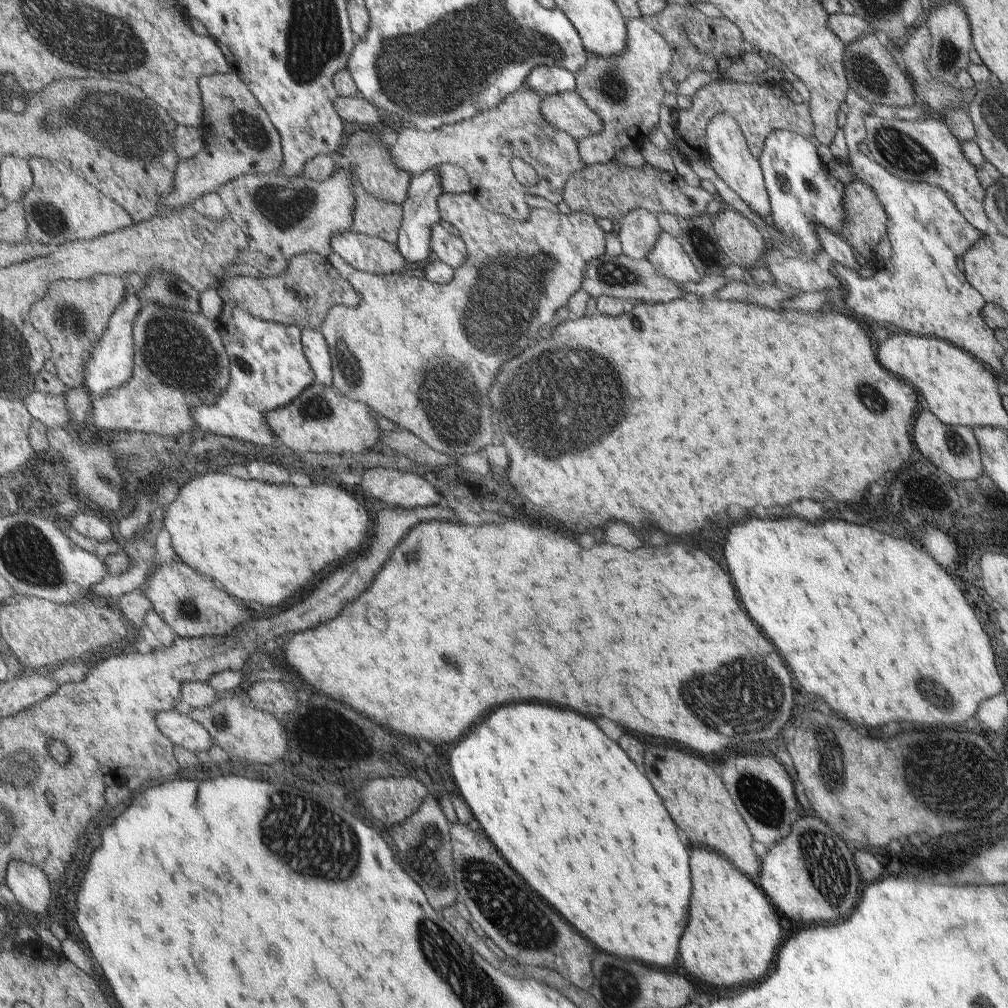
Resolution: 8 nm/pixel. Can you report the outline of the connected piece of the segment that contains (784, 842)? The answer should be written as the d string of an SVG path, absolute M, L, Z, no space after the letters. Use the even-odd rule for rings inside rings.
M803 816L797 822L793 822L791 834L781 838L777 846L769 847L761 859L758 885L781 914L801 924L811 924L811 922L833 924L839 918L849 916L859 896L857 894L859 876L855 872L847 846L821 820L813 816ZM803 858L805 858L805 864L803 864Z

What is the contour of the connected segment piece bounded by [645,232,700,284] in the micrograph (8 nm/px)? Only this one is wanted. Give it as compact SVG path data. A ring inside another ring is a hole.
M666 232L659 235L645 259L653 265L653 268L656 268L657 272L663 273L673 282L678 284L699 282L700 273L684 247L680 245L680 240L669 236Z

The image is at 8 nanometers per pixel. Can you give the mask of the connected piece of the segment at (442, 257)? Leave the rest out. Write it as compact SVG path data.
M438 223L430 231L429 246L439 261L454 270L466 261L467 250L463 240L445 231Z

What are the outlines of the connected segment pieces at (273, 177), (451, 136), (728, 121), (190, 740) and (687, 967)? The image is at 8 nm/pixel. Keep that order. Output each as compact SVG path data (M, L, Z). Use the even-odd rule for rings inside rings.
M339 159L336 172L326 181L317 182L304 176L290 179L281 172L243 175L229 181L218 193L228 206L229 216L240 224L244 234L248 234L250 245L241 254L241 261L251 265L263 277L269 277L269 274L277 276L284 273L291 258L297 254L317 253L329 258L334 253L333 237L351 231L354 225L356 196L352 191L353 181L350 171L350 166Z
M524 84L516 90L515 93L508 95L504 98L503 101L500 102L499 105L484 110L483 113L477 113L475 117L471 117L469 120L454 122L452 125L445 125L441 129L437 129L436 131L427 132L425 130L419 130L413 126L402 124L402 128L400 132L397 135L396 143L393 146L390 146L390 151L392 152L392 157L394 158L394 161L397 163L397 166L400 169L406 170L411 175L418 175L419 173L422 173L424 170L429 170L437 167L438 165L450 163L451 165L457 165L457 166L463 166L463 168L471 168L471 170L475 170L475 168L479 168L479 162L481 162L481 156L485 156L485 160L487 160L487 154L489 156L493 156L493 160L497 158L497 156L503 156L505 160L509 160L511 158L511 162L509 162L509 166L511 166L511 174L513 174L513 178L523 186L523 190L525 190L525 196L529 195L540 195L541 198L548 199L549 202L552 202L554 204L558 202L565 202L565 186L569 186L569 178L573 178L573 174L577 174L578 170L581 170L585 166L585 164L580 159L579 155L579 143L577 140L575 140L572 135L567 134L566 132L563 132L561 129L556 129L555 127L552 127L550 124L547 124L544 121L544 118L541 116L540 113L540 100L541 96L535 94L533 91L530 91L527 89ZM517 158L521 158L521 160L524 160L533 168L535 171L535 174L538 176L538 181L533 186L525 186L525 182L521 182L521 178L517 178L517 170L513 170L513 162L517 162Z
M718 113L705 130L705 150L707 162L713 172L723 180L759 218L771 214L771 200L768 198L767 187L764 185L763 168L759 160L748 149L747 140L740 125L727 113Z
M177 710L165 711L157 717L158 727L177 746L191 750L191 752L209 752L215 742L213 735L190 715L183 716Z
M693 848L693 914L689 914L689 930L681 942L681 968L697 982L709 986L741 986L765 976L779 946L779 920L763 892L755 888L733 863L721 854L705 848Z

